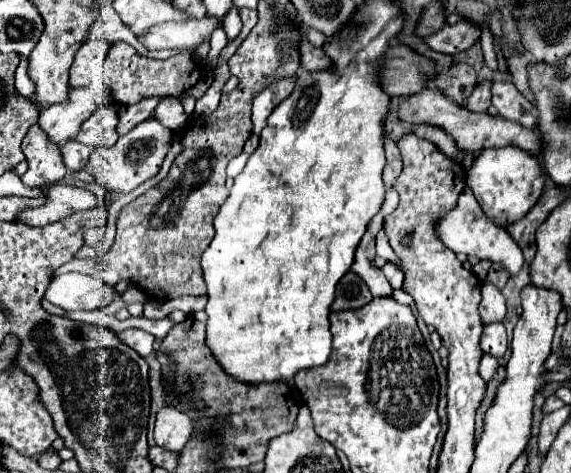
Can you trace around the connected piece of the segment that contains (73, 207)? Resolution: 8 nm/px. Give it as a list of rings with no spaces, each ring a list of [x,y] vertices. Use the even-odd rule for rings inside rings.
[[[53,185],[45,189],[47,205],[39,209],[27,209],[19,215],[21,223],[31,227],[43,227],[47,223],[61,221],[77,211],[89,211],[101,205],[101,199],[83,187],[67,187],[67,185]]]

